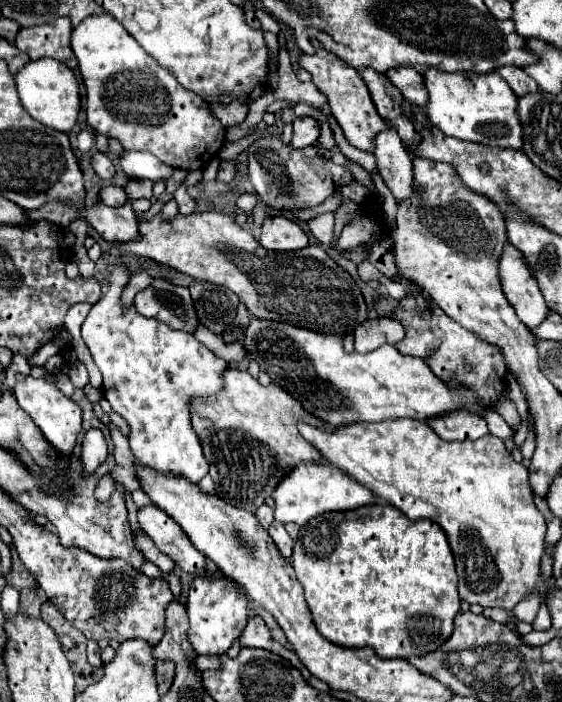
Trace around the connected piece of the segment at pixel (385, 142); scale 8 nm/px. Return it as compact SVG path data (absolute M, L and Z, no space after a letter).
M395 129L383 131L375 139L375 157L385 185L391 189L397 203L413 195L413 165L411 155L403 147Z

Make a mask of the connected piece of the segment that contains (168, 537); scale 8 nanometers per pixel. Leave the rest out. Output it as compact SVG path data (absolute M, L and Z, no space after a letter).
M143 507L137 511L137 519L141 531L149 535L157 549L171 557L183 573L191 577L207 575L205 555L193 547L189 537L185 537L185 531L181 531L181 525L177 525L165 511L157 507Z

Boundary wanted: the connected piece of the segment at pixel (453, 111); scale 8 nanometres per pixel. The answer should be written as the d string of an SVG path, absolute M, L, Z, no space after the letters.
M429 69L425 75L429 91L427 117L433 127L449 137L497 147L521 151L521 121L517 117L517 95L509 89L507 81L495 71L489 75L465 75L465 73L441 73Z

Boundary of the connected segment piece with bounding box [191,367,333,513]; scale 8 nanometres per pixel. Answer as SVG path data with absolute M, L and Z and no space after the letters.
M235 367L225 369L225 387L223 391L209 399L209 401L193 401L193 427L201 439L203 453L209 461L209 475L215 483L215 495L221 497L223 501L229 501L229 505L237 505L239 509L249 509L255 513L267 499L273 495L277 485L283 481L283 477L295 469L295 465L301 463L325 463L321 453L305 441L297 429L299 421L313 425L321 431L333 431L327 423L321 419L309 415L299 401L295 401L285 389L281 389L277 383L271 383L267 387L259 385L257 379L253 379L249 373L239 371Z

